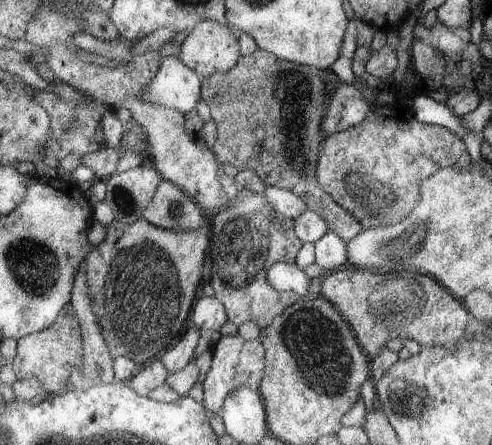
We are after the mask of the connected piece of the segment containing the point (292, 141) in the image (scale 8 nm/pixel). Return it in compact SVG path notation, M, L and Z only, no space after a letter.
M260 49L241 57L230 72L216 73L204 79L201 90L201 98L210 105L216 121L218 137L212 149L220 164L232 164L238 171L254 171L268 187L286 189L302 197L311 211L322 215L329 230L338 233L349 244L363 232L363 226L325 191L317 177L322 144L330 136L323 127L330 94L328 84L320 78L317 68L280 60L275 54Z

